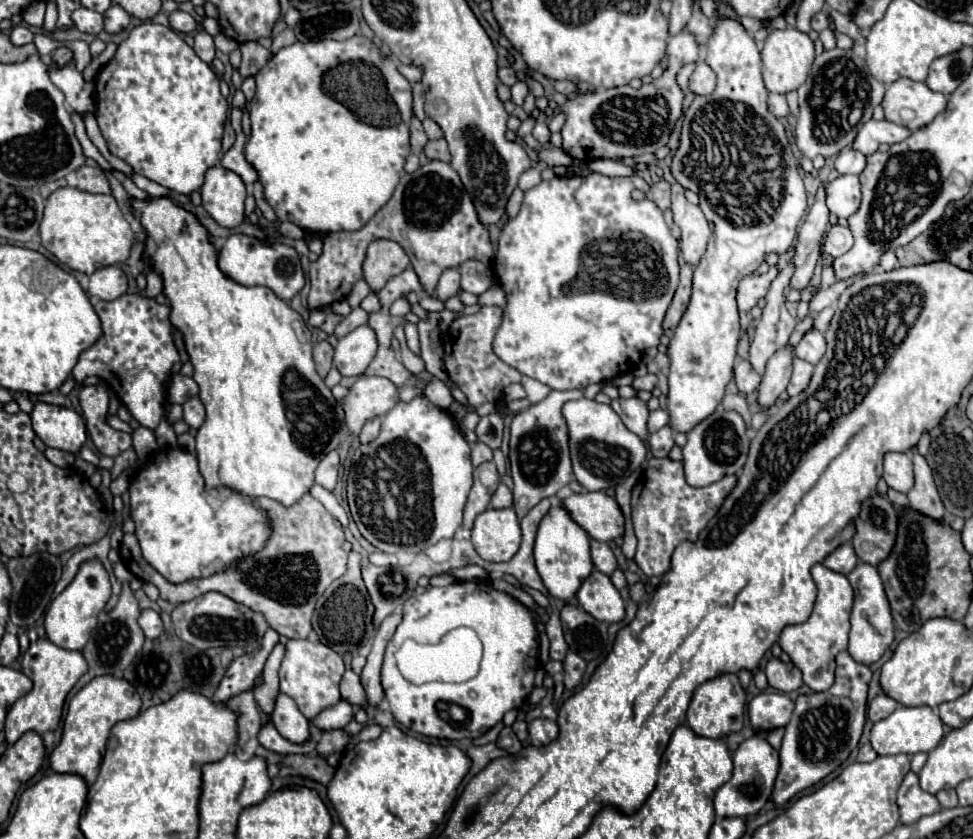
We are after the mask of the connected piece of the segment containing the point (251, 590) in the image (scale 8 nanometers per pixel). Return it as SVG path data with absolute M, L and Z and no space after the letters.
M304 494L292 508L276 504L276 500L260 498L256 500L272 520L272 536L268 544L254 556L244 558L238 566L228 568L226 572L214 574L210 578L192 580L186 584L170 584L164 580L144 558L134 534L124 534L120 544L120 558L124 566L142 582L150 582L160 590L160 598L176 604L194 600L196 596L216 590L232 600L258 610L266 616L270 628L288 638L306 638L312 630L312 612L316 600L322 592L346 572L346 552L340 548L344 544L344 530L332 518L332 514L310 494Z

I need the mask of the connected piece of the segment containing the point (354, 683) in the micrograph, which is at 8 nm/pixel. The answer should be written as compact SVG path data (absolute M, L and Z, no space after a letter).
M346 670L344 676L342 676L342 682L340 682L340 694L344 700L348 700L350 704L358 706L358 704L364 704L364 688L362 688L362 682L360 682L360 676L354 672L354 670Z

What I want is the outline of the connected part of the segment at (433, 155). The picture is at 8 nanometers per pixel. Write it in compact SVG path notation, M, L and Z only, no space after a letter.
M444 138L428 142L426 148L424 148L424 154L426 154L430 160L450 162L450 152L448 152L448 146L446 146L446 140L444 140Z

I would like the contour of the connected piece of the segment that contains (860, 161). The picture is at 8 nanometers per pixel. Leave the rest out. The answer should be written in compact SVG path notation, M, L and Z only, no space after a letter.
M846 150L836 156L836 170L840 174L860 174L866 166L866 156L856 150Z

